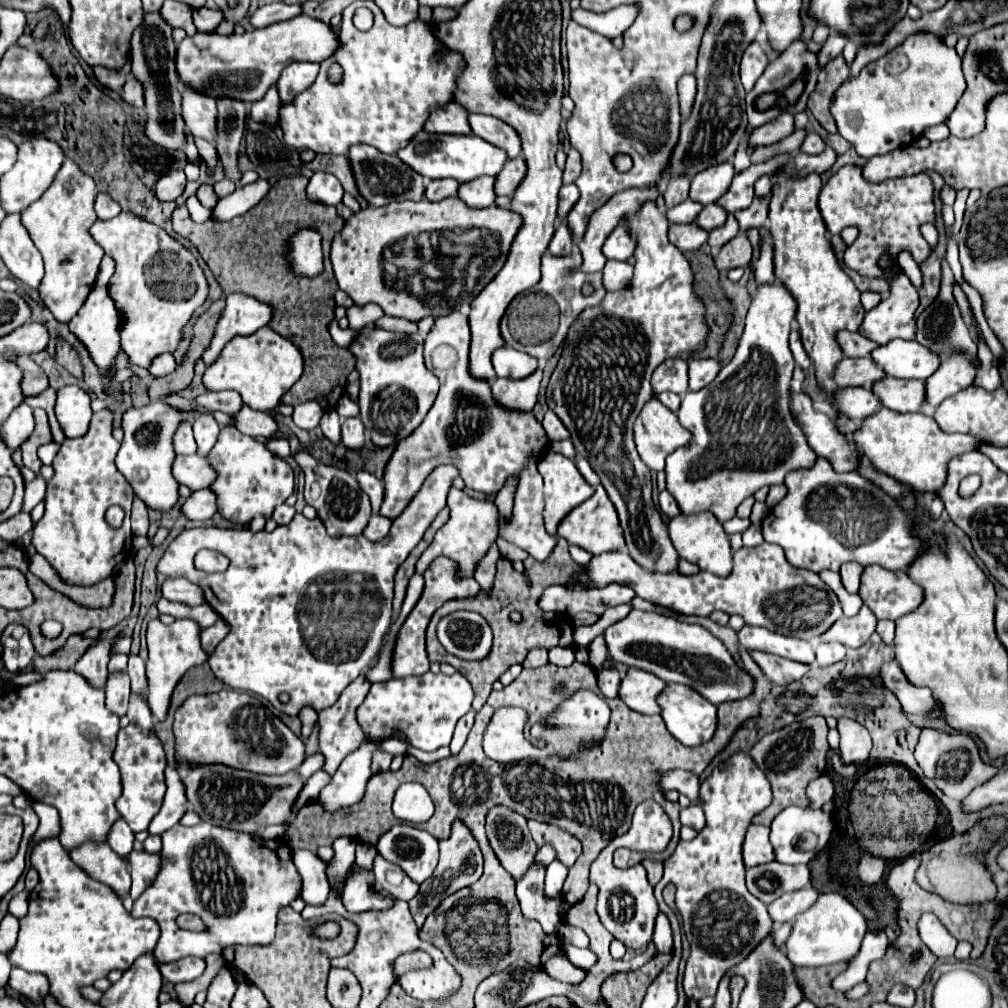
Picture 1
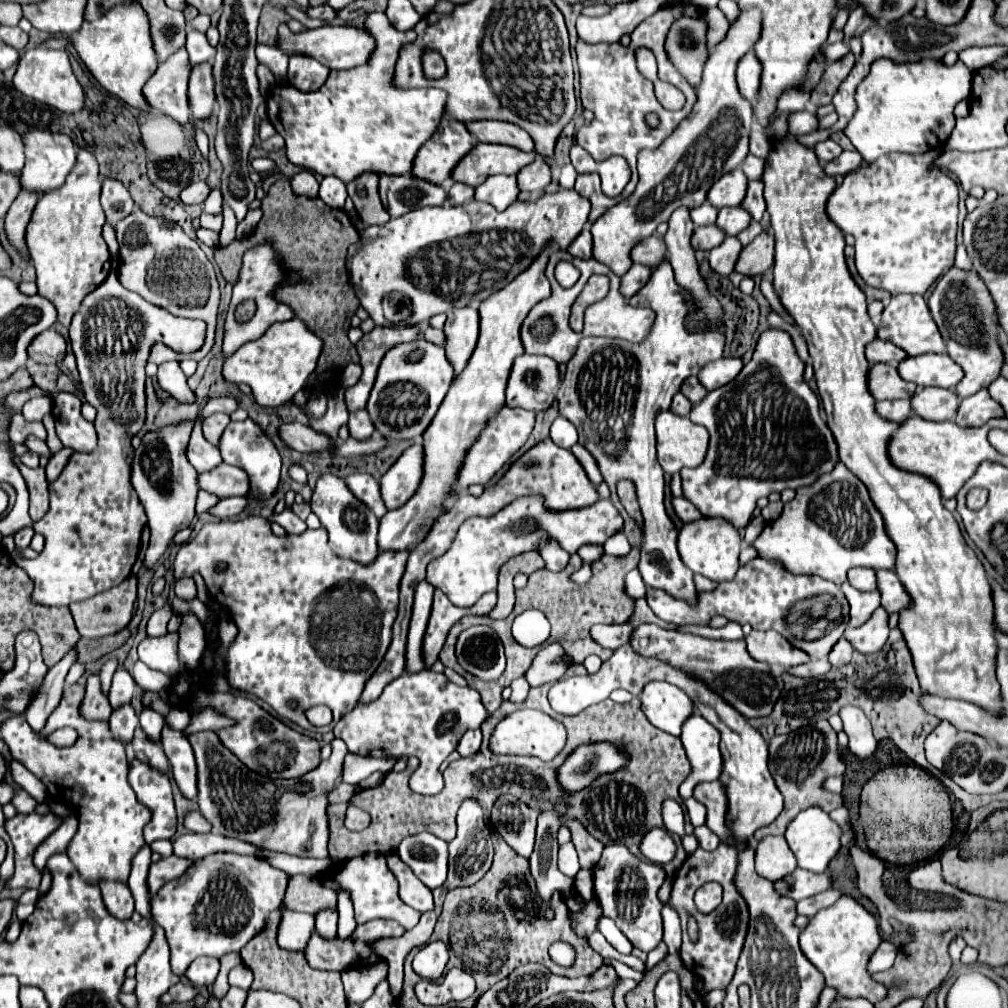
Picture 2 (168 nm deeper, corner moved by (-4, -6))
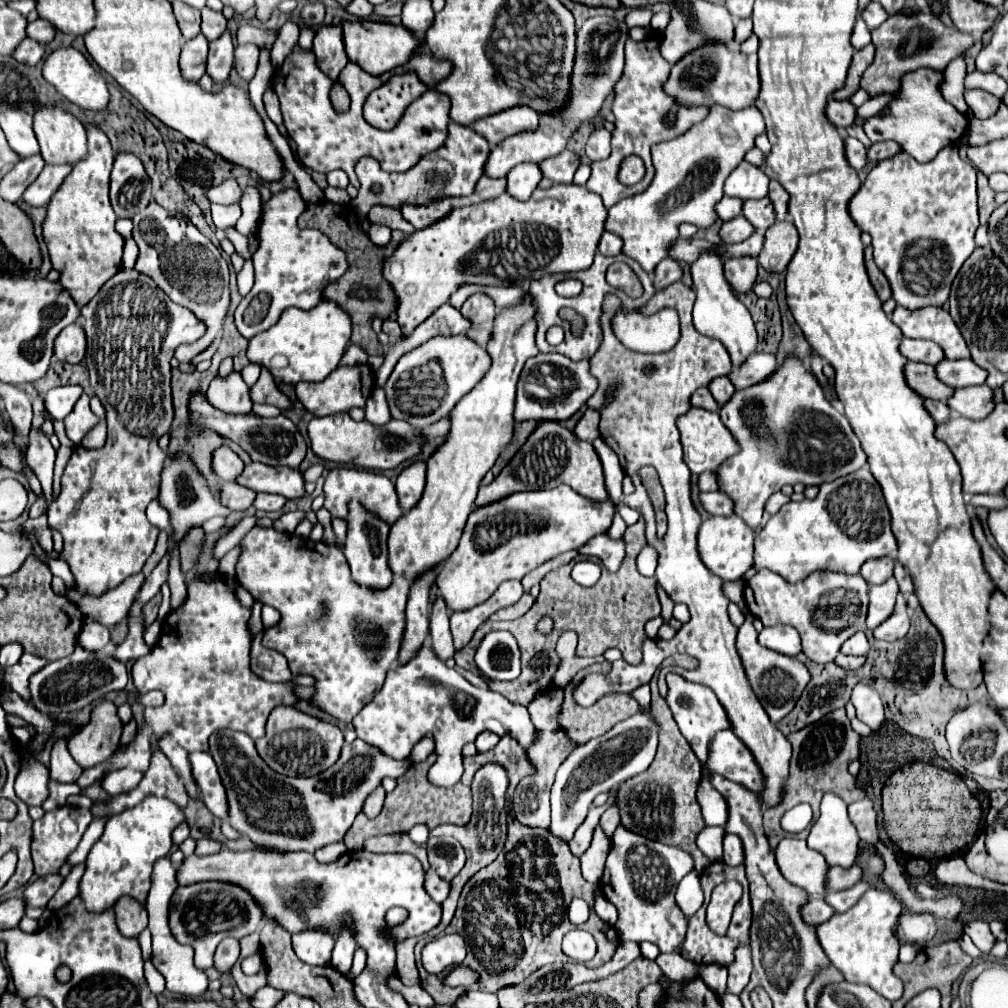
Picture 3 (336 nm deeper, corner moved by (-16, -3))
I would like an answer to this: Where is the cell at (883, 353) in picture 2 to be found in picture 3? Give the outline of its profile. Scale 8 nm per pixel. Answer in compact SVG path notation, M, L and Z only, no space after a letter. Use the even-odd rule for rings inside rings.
M904 338L900 344L900 354L906 356L910 362L924 362L924 364L938 364L944 358L942 348L928 340L910 340Z

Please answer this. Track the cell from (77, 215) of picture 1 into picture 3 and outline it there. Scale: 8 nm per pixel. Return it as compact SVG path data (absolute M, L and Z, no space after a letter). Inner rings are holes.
M90 126L88 128L88 156L82 164L76 164L66 176L58 192L48 204L48 214L42 224L42 236L48 246L50 262L56 272L60 272L58 282L72 296L72 300L82 308L98 288L106 284L122 268L122 236L114 230L116 214L110 206L108 184L114 164L114 152L106 134Z

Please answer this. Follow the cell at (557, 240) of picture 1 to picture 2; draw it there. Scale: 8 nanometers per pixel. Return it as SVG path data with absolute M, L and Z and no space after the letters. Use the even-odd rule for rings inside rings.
M591 224L584 225L582 233L574 239L574 243L568 247L570 255L576 255L580 259L590 259L592 257L592 235L590 235Z

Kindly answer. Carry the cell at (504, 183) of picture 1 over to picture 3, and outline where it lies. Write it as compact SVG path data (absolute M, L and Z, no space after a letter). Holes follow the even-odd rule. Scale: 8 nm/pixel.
M564 150L564 152L560 152L560 156L552 156L544 162L540 162L538 166L540 166L544 178L548 178L552 182L560 182L560 184L570 184L578 164L580 164L578 156L570 150Z

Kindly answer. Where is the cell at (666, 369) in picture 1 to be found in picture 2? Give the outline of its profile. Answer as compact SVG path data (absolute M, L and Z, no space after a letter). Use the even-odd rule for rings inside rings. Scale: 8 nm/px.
M688 377L686 381L684 381L684 385L682 385L682 393L696 405L696 403L700 403L704 397L706 397L706 389L704 389L704 385L698 381L698 377Z

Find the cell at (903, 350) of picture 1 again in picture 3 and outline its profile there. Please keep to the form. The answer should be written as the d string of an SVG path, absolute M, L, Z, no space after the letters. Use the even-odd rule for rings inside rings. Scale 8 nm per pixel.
M970 358L964 360L942 360L936 364L936 376L952 388L964 388L974 384L984 384L988 372L974 364Z

